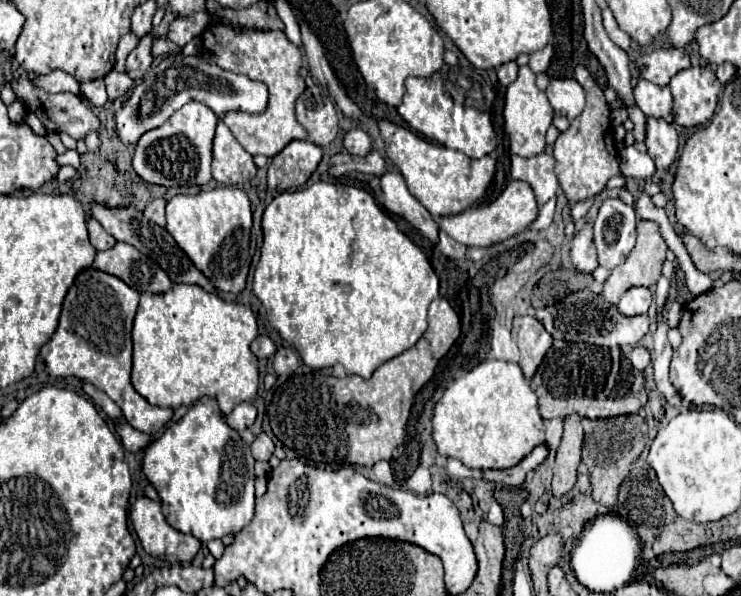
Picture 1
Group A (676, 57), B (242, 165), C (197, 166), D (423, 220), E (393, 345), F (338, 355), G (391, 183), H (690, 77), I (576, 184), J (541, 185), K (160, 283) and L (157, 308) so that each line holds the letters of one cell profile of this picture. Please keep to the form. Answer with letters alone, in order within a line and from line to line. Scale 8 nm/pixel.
A
B
C
D G
E F
H
I
J
K
L

